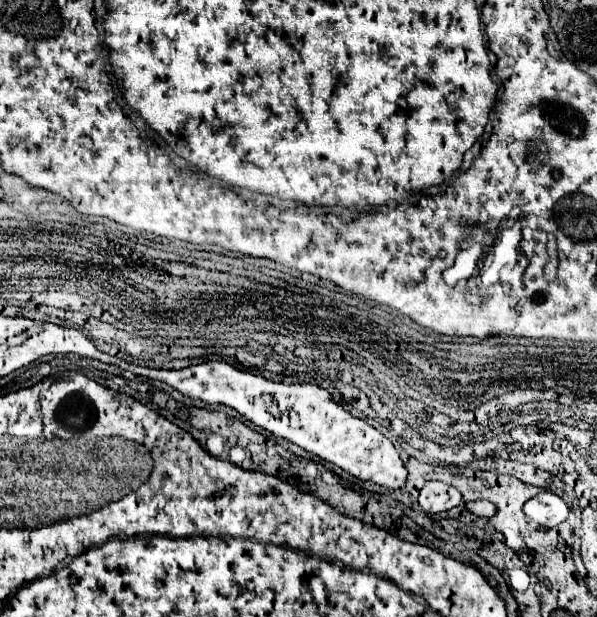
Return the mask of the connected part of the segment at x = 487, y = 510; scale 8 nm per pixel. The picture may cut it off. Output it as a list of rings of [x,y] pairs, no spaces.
[[[479,500],[479,502],[471,502],[471,504],[467,504],[467,508],[473,512],[473,514],[479,514],[479,516],[485,516],[485,518],[489,518],[489,516],[493,516],[495,514],[495,506],[491,504],[491,502],[487,502],[487,500]]]

